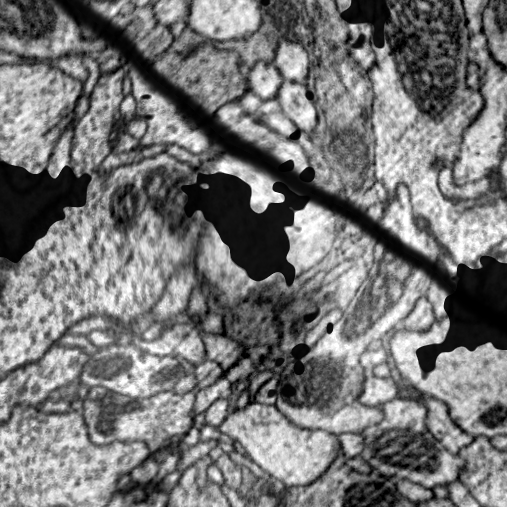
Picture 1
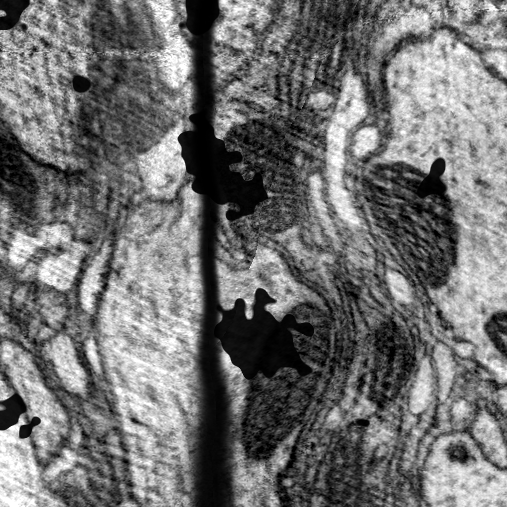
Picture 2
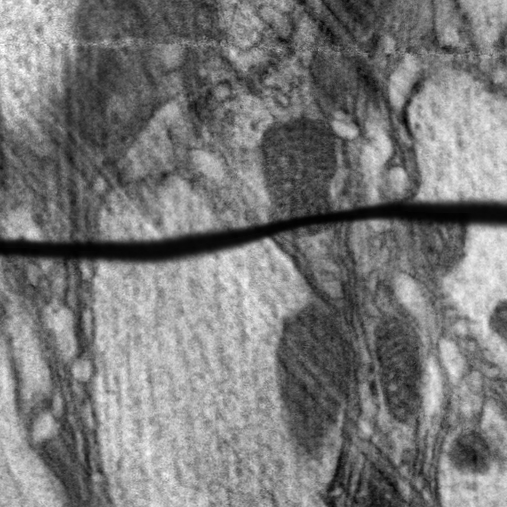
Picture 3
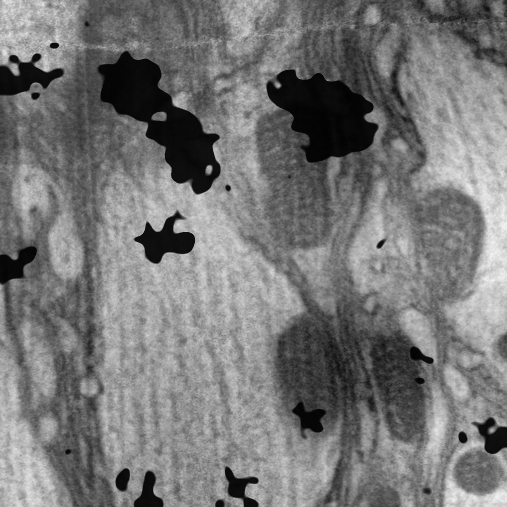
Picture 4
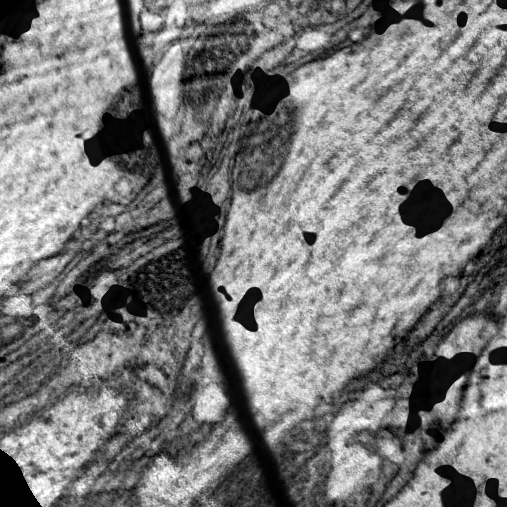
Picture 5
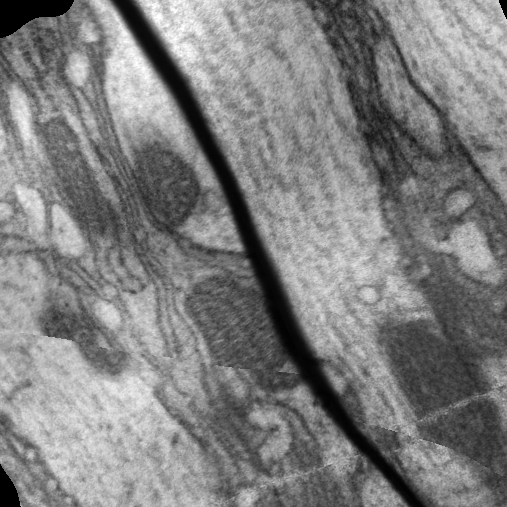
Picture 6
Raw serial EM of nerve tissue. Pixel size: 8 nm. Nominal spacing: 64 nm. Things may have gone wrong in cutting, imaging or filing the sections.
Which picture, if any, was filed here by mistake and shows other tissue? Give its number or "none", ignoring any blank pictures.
1

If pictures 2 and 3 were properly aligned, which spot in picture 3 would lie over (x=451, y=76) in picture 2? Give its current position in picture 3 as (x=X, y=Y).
(x=475, y=126)

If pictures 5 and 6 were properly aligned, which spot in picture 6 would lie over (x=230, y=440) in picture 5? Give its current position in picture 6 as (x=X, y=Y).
(x=376, y=372)

